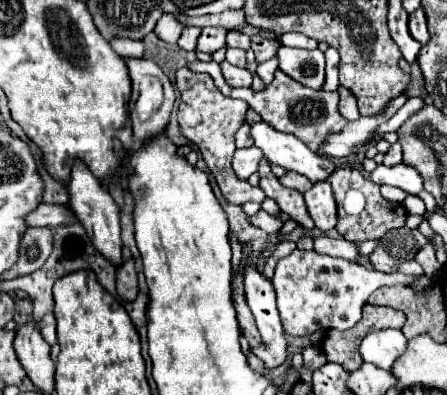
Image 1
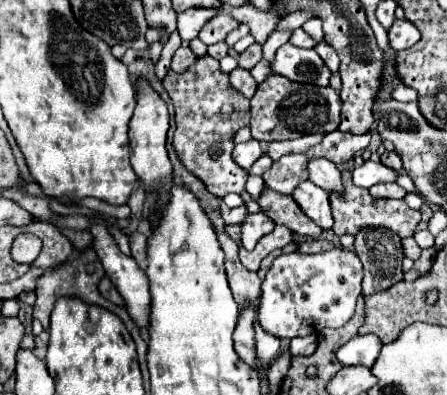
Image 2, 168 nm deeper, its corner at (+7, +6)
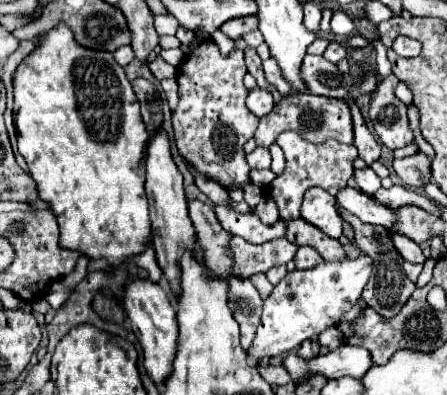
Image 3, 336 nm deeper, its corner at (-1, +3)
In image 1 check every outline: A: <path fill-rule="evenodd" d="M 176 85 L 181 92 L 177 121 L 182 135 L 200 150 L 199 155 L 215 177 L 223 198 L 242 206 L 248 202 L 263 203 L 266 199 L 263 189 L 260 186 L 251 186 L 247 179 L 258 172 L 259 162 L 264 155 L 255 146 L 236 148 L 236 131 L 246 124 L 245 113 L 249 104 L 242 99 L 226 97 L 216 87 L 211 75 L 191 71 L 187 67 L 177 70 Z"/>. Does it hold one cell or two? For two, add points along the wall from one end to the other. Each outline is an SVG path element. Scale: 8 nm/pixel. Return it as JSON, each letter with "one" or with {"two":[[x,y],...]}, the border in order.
{"A":{"two":[[236,148],[231,158],[232,171],[237,177],[246,180]]}}

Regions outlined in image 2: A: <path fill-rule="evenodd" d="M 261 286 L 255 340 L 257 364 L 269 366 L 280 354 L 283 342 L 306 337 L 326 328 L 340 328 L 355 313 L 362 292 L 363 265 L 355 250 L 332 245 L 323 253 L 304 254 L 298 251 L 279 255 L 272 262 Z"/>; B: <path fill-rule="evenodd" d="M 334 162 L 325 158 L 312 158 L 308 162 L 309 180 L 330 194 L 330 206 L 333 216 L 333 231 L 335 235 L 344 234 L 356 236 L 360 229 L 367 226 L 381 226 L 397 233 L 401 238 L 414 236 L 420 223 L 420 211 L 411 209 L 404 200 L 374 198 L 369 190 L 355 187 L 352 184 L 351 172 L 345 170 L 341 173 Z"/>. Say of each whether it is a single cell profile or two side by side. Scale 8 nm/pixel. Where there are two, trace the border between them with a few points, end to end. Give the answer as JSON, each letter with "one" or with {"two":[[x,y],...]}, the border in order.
{"A":{"two":[[257,319],[259,324],[268,333],[283,341]]},"B":{"two":[[341,173],[344,191],[341,194],[332,193],[330,195]]}}

